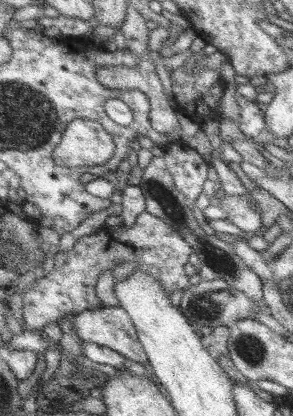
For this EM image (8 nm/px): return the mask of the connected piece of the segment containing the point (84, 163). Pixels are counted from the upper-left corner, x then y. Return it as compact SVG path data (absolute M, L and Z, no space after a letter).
M77 118L63 130L52 158L60 166L88 168L106 164L114 151L112 137L99 122Z

